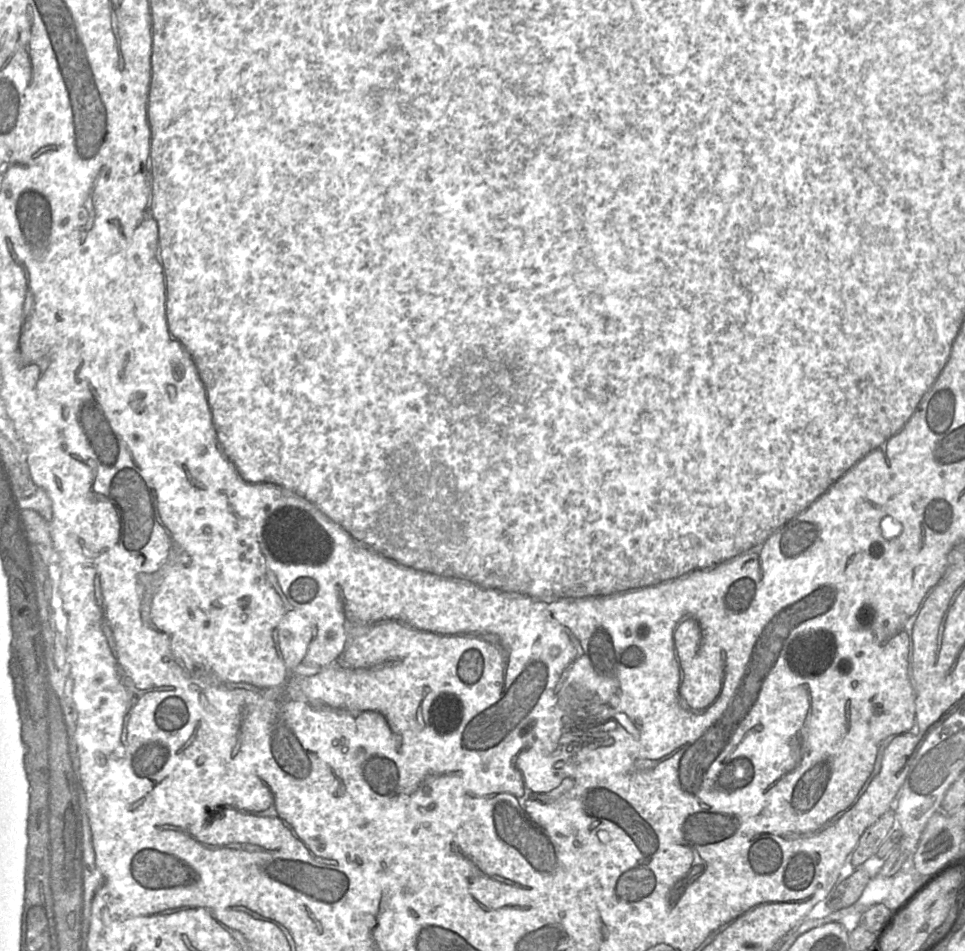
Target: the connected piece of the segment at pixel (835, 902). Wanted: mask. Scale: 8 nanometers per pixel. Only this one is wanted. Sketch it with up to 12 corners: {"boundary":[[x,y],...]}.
{"boundary":[[863,868],[835,885],[831,911],[853,905],[870,881]]}

